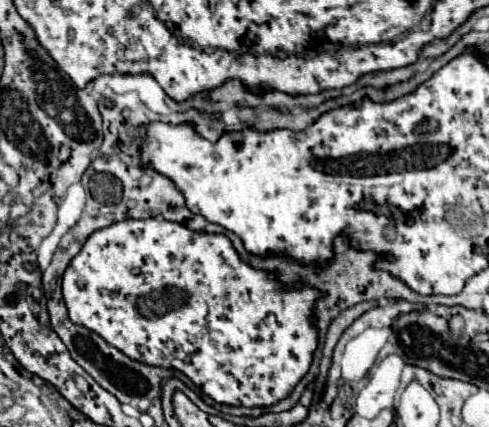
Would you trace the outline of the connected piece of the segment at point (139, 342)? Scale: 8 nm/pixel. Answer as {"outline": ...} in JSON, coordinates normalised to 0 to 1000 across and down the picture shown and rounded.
{"outline":[[[299,511],[299,515],[249,515],[221,534],[196,539],[168,585],[147,604],[147,614],[135,628],[135,642],[127,651],[127,689],[135,698],[139,740],[151,759],[168,759],[180,773],[204,782],[217,801],[249,820],[258,834],[315,852],[335,862],[364,862],[372,867],[417,923],[425,923],[446,946],[470,946],[470,951],[552,951],[577,932],[585,932],[601,904],[613,895],[613,885],[630,871],[638,829],[650,810],[650,763],[646,763],[646,703],[658,698],[658,684],[650,674],[613,670],[613,674],[581,674],[573,660],[573,642],[564,632],[528,632],[511,618],[503,618],[487,590],[479,585],[474,567],[458,548],[425,548],[425,543],[397,543],[376,525],[348,520],[335,511]]]}

